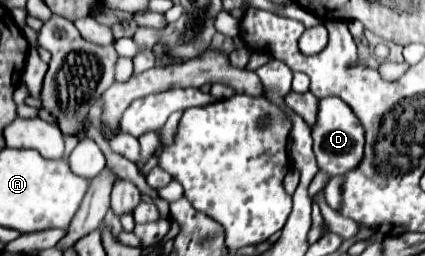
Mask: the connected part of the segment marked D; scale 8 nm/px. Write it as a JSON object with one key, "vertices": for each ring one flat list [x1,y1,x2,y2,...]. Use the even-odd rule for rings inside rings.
{"vertices":[[323,98,319,100,319,114,317,124,313,126,313,152,317,156,319,170,329,172,331,176,347,174,349,168,357,168,363,160,363,144,365,134,359,118,341,98]]}

